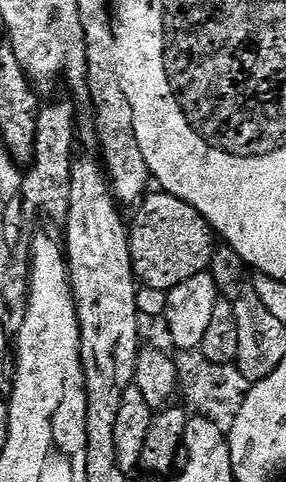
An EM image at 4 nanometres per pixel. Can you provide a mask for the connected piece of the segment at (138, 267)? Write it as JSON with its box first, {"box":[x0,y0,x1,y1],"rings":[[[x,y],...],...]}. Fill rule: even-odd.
{"box":[129,190,215,292],"rings":[[[155,190],[141,200],[136,210],[133,220],[131,218],[129,222],[129,251],[132,254],[134,277],[144,287],[147,285],[155,290],[161,290],[160,292],[168,292],[183,280],[190,279],[192,275],[204,273],[208,269],[215,249],[215,241],[213,242],[215,231],[193,205],[179,200],[174,194]]]}

